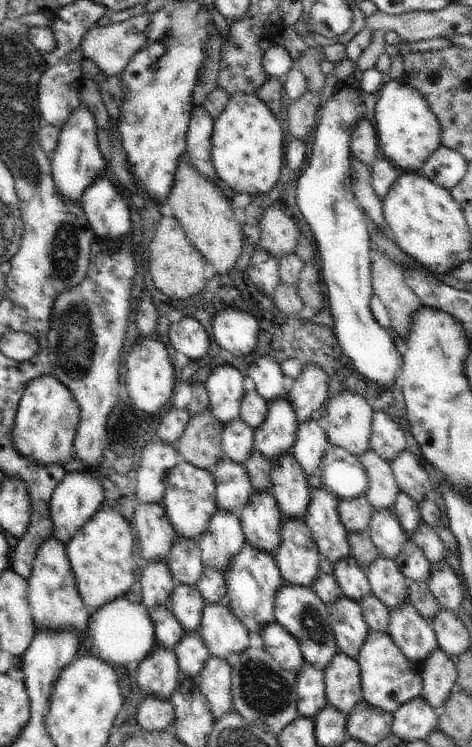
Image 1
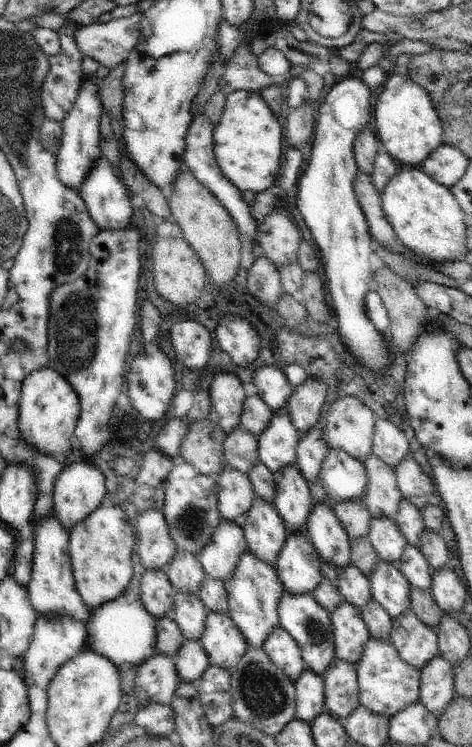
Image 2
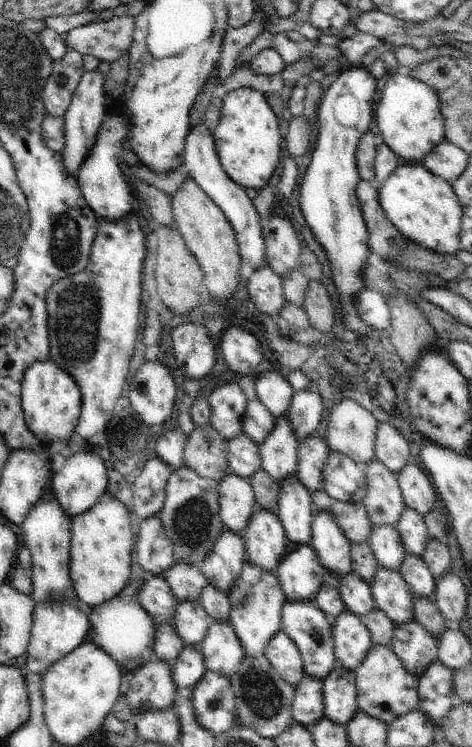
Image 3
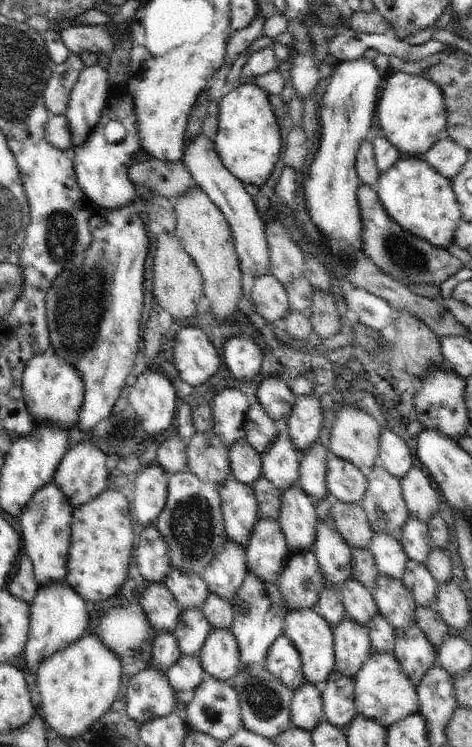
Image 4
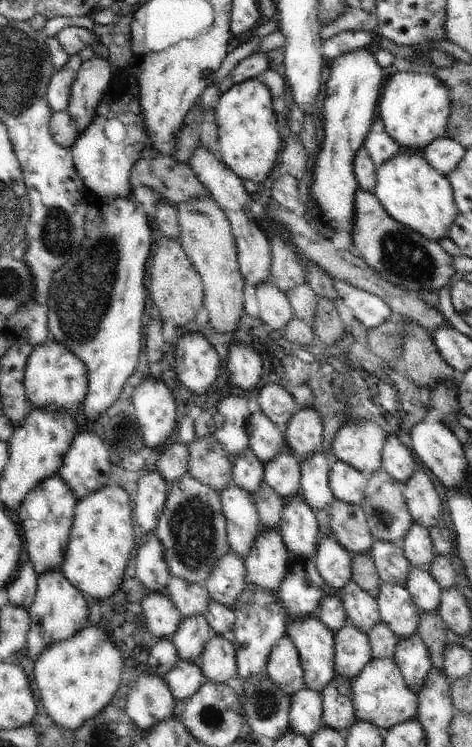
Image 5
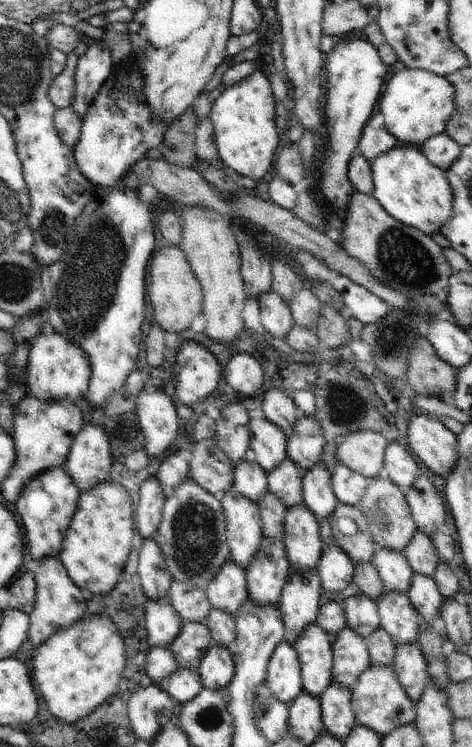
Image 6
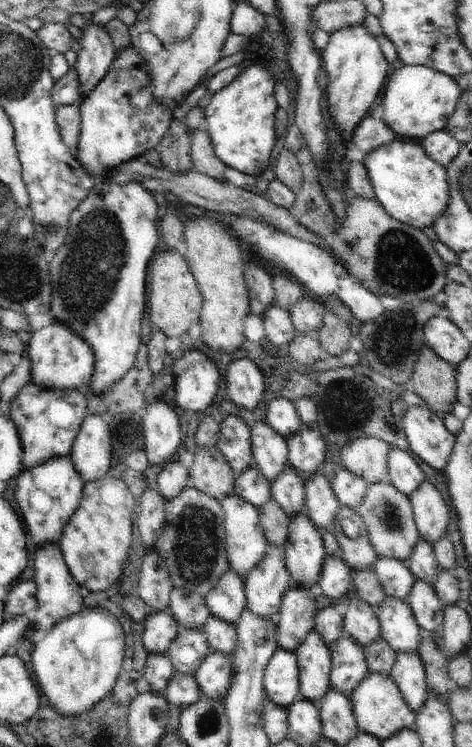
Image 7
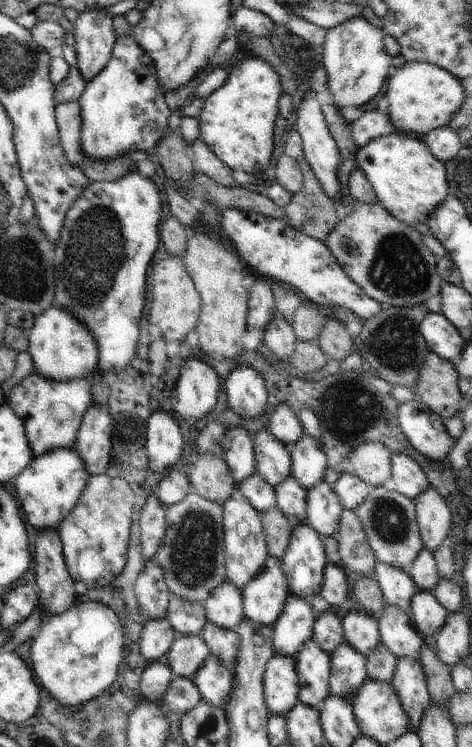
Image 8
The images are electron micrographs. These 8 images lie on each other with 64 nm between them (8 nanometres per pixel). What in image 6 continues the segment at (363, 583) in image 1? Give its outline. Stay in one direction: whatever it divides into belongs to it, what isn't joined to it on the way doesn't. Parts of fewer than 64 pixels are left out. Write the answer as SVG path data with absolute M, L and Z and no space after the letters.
M361 593L346 599L345 620L348 628L364 640L381 628L377 604Z

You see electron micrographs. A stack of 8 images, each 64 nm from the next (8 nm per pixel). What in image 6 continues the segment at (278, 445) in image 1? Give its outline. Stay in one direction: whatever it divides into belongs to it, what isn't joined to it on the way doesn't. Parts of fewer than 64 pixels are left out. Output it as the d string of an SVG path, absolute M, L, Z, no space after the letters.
M287 456L274 471L267 474L272 492L288 510L303 504L303 478L299 467Z

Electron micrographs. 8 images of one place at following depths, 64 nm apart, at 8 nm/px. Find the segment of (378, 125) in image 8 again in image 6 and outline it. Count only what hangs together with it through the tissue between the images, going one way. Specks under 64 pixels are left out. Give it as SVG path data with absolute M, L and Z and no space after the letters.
M368 122L362 130L355 154L362 156L362 159L370 163L380 154L392 150L392 148L398 146L398 144L400 143L388 132L385 126L382 126L382 128L374 128L374 126L370 126L370 122Z

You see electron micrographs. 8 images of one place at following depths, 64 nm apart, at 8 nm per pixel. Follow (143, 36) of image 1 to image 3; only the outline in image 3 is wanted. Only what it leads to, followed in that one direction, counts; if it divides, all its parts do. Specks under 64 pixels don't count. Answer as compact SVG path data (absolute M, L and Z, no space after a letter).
M136 15L90 22L70 30L65 43L82 55L92 55L102 62L114 64L131 49L135 24Z

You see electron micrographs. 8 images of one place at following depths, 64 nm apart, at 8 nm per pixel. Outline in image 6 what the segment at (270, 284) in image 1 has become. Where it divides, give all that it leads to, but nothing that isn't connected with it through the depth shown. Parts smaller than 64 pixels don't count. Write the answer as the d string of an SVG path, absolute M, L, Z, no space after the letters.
M272 290L270 293L262 294L258 302L264 329L274 338L287 338L295 324L288 303L284 303L284 300Z

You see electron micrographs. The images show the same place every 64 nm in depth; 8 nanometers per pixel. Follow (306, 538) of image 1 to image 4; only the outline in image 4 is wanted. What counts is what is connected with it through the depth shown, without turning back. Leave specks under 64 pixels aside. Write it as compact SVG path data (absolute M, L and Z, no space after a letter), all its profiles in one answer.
M312 549L292 552L278 578L282 600L290 610L313 608L326 583Z

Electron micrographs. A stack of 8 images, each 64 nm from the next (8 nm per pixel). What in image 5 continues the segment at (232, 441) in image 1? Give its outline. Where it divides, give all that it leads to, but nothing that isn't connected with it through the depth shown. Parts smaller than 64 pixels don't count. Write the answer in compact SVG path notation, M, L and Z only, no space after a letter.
M248 448L234 456L233 460L233 483L242 487L242 490L256 495L264 480L264 465L262 460Z

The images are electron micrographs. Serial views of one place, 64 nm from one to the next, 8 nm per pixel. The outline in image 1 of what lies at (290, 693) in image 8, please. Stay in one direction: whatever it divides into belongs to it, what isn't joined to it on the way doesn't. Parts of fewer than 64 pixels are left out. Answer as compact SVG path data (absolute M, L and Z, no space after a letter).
M278 622L266 624L260 632L264 650L276 658L284 670L290 670L294 674L300 672L304 657L300 650L299 642Z

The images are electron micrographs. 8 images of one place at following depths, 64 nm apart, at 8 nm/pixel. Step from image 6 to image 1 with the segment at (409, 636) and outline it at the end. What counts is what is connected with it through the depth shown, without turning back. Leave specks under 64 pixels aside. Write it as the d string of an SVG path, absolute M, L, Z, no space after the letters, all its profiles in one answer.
M378 556L365 569L371 592L382 600L389 610L398 610L409 600L409 580L400 572L395 560Z

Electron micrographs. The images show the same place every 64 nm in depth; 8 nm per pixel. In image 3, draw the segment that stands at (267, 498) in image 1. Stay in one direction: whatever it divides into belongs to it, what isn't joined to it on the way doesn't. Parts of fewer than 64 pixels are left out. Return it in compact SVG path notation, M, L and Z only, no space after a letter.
M256 508L243 531L246 554L252 564L273 572L278 568L288 542L280 518L270 510Z

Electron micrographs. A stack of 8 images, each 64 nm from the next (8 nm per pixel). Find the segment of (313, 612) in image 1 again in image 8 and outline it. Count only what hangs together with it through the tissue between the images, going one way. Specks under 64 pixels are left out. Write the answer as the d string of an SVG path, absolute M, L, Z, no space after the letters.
M312 638L296 654L296 672L298 674L298 700L306 706L320 709L330 697L329 678L331 654L322 650Z

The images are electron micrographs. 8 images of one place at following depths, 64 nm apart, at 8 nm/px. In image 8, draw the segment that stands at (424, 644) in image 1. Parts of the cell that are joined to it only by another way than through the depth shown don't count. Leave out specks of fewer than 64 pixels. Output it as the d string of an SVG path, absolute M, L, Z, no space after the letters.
M400 658L391 683L402 702L402 708L410 716L412 730L416 731L424 712L432 704L422 664L412 658Z

